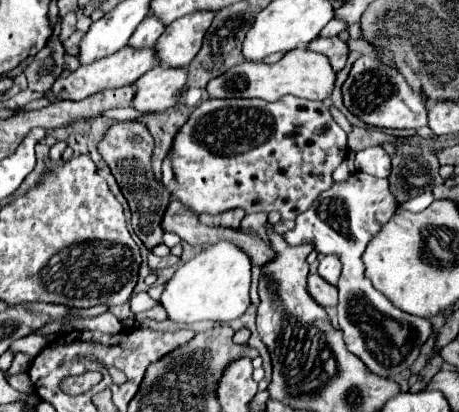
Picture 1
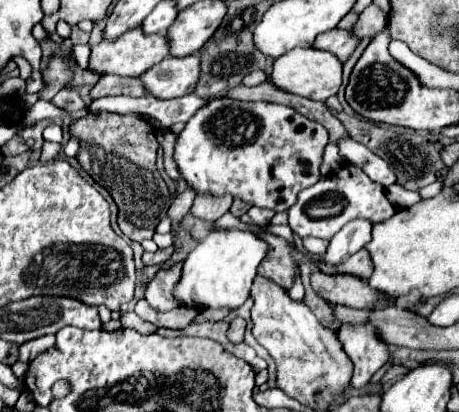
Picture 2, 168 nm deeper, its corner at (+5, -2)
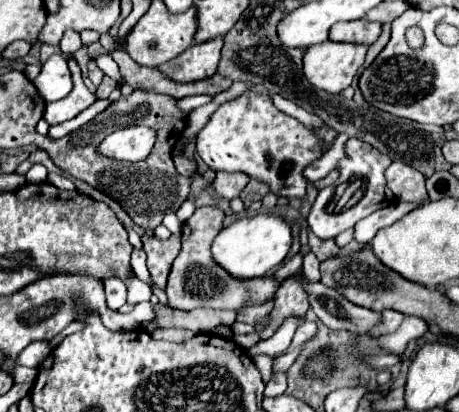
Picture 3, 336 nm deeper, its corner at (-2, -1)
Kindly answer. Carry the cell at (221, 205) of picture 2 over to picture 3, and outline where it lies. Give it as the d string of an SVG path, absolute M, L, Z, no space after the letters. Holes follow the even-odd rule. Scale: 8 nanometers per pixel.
M216 175L212 181L212 189L220 197L230 201L242 193L246 183L248 183L248 177L244 177L244 175Z

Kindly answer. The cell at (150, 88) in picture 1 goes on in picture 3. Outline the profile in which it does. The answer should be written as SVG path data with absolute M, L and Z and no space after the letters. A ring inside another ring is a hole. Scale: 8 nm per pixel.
M222 37L206 41L202 45L192 45L172 61L158 65L158 69L176 83L202 81L216 73L220 49L222 49Z

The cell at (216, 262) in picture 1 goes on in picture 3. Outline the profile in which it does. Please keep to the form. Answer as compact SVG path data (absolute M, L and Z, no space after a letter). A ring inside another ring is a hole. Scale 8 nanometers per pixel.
M258 213L254 217L236 219L232 225L224 227L214 243L212 243L212 259L220 265L228 275L238 281L248 281L266 275L288 255L292 245L290 227L282 221L282 217L272 213Z

